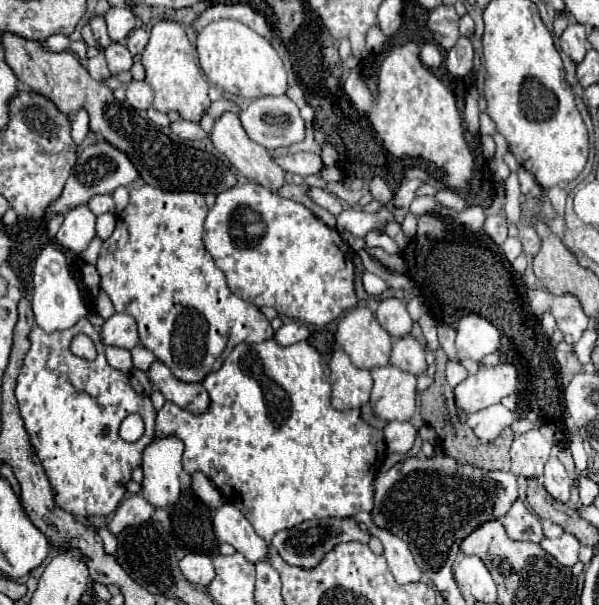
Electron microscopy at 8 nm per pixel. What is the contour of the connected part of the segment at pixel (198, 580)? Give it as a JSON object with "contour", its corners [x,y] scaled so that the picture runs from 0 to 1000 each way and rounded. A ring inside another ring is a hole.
{"contour":[[[344,916],[307,919],[301,926],[301,942],[311,952],[311,959],[331,972],[347,972],[347,962],[354,962],[354,955],[361,955],[354,922],[347,922]]]}

